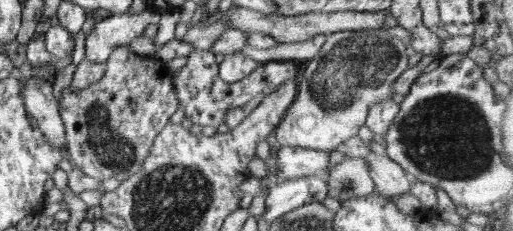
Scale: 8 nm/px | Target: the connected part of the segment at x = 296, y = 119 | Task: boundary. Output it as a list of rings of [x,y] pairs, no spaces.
[[[383,27],[328,34],[319,52],[311,60],[302,63],[296,97],[274,130],[275,141],[281,146],[315,149],[325,153],[337,150],[338,145],[358,135],[358,130],[366,124],[368,110],[373,104],[389,100],[393,82],[408,68],[408,52],[408,45]]]

